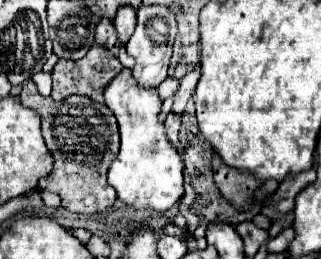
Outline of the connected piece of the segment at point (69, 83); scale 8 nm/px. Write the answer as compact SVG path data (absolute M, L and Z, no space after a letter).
M92 45L90 51L78 61L58 59L52 69L52 99L62 101L72 93L80 93L104 103L100 87L104 87L104 83L108 83L108 79L112 79L112 75L120 69L120 61L100 45Z

